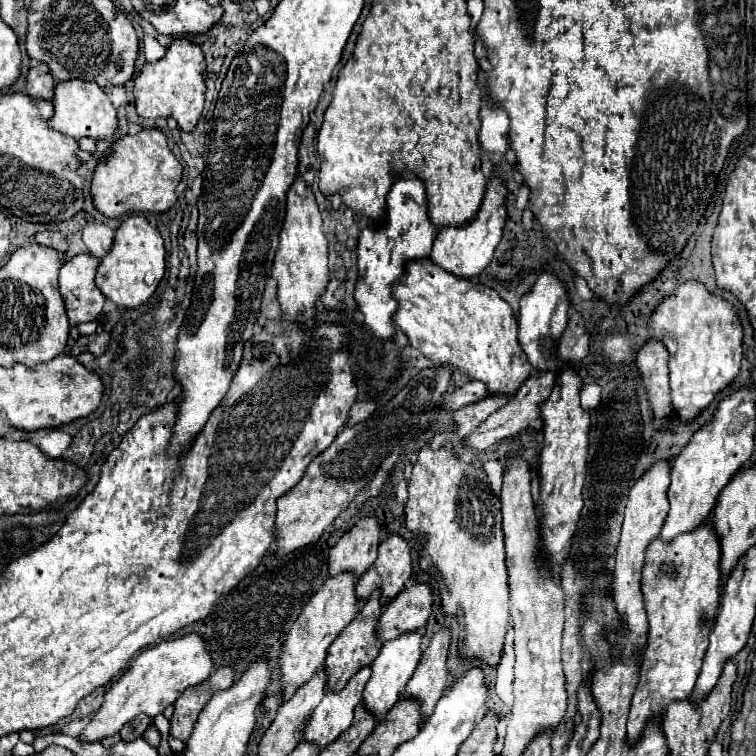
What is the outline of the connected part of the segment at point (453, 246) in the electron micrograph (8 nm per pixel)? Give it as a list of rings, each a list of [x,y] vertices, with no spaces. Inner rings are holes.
[[[492,176],[476,218],[470,224],[460,226],[460,228],[452,228],[452,226],[450,228],[440,228],[438,236],[434,240],[430,260],[436,266],[440,266],[442,270],[446,270],[450,274],[456,274],[460,278],[470,280],[474,276],[480,276],[490,266],[494,250],[496,250],[496,246],[502,238],[502,228],[504,228],[504,222],[506,222],[504,200],[506,200],[506,188],[504,188],[500,178]]]

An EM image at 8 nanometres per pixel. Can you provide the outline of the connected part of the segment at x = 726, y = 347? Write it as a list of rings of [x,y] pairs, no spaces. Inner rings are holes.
[[[688,280],[686,284],[678,284],[676,290],[674,290],[674,294],[668,296],[668,298],[664,298],[664,302],[654,310],[654,314],[652,314],[652,318],[650,318],[650,330],[652,330],[652,338],[658,338],[658,340],[666,346],[666,350],[668,350],[668,354],[670,354],[670,386],[672,386],[672,406],[674,406],[674,412],[678,414],[678,418],[680,418],[682,422],[692,422],[692,420],[694,420],[726,386],[730,386],[730,384],[736,380],[736,376],[740,374],[740,362],[742,362],[742,326],[740,326],[740,320],[738,320],[734,308],[732,308],[726,300],[722,300],[720,296],[710,294],[710,292],[704,288],[704,284],[700,284],[700,282],[696,282],[696,280]]]

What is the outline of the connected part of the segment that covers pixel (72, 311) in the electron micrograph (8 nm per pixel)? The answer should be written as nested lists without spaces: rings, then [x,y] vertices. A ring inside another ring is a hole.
[[[78,254],[60,268],[60,294],[72,326],[96,320],[106,302],[94,282],[98,260],[92,254]]]

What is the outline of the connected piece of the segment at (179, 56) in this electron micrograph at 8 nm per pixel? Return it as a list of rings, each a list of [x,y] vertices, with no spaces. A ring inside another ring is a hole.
[[[174,38],[166,56],[154,64],[144,64],[134,80],[136,112],[142,118],[168,118],[172,116],[184,132],[192,132],[204,108],[206,92],[206,62],[198,44],[186,38]]]

